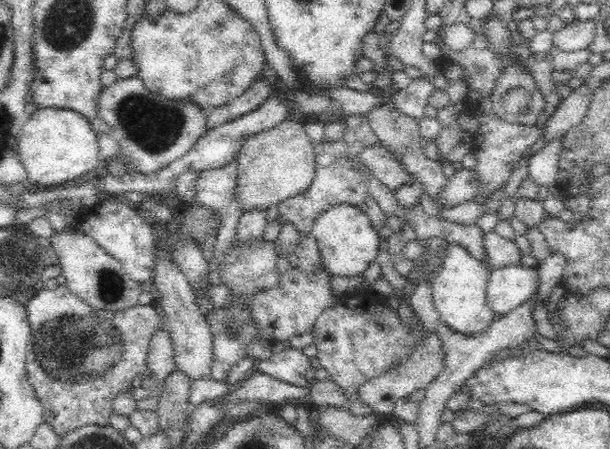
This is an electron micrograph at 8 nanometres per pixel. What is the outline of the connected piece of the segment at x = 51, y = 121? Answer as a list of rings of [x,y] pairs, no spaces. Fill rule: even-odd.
[[[39,107],[21,128],[18,152],[28,181],[43,188],[71,185],[81,175],[99,167],[99,148],[93,127],[79,112]]]

